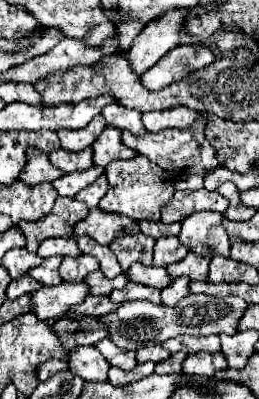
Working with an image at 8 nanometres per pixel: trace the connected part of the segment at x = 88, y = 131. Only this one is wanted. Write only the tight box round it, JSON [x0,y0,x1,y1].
[57,114,107,152]

